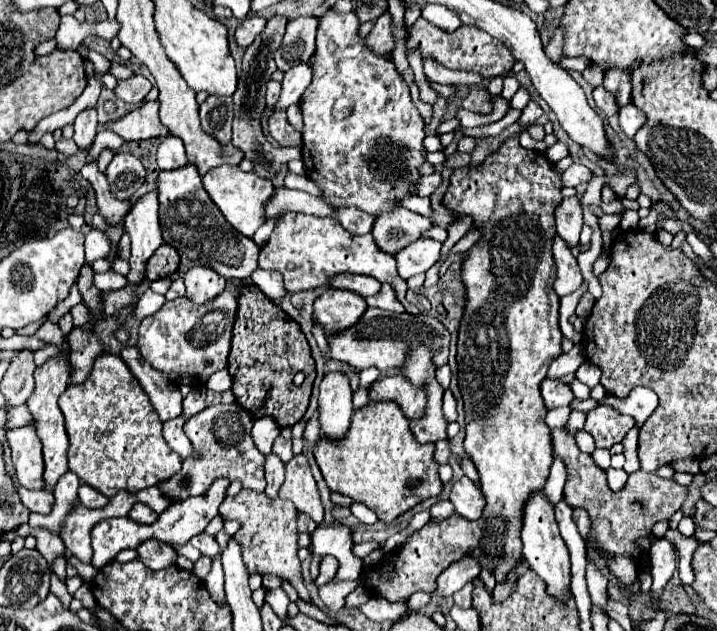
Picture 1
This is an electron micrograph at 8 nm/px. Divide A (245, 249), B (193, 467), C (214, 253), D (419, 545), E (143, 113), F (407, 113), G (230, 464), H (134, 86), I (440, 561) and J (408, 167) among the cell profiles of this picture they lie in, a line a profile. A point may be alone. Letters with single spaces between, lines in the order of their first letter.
A C
B G
D I
E
F J
H

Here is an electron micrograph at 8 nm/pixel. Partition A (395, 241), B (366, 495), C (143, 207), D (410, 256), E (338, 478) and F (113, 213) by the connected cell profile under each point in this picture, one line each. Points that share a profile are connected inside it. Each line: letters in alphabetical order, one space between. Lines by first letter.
A
B E
C
D
F

